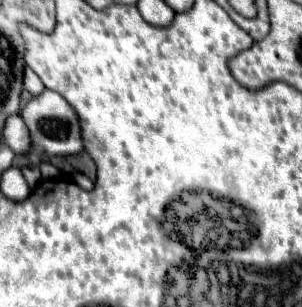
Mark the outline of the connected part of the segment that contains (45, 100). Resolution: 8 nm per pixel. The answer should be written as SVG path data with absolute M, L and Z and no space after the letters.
M44 89L38 97L32 97L28 105L22 111L24 123L30 129L30 139L32 139L32 149L26 153L26 159L30 165L40 165L42 157L52 159L52 157L66 157L80 153L82 147L82 137L80 137L80 127L78 127L78 117L74 109L62 99L62 95Z

